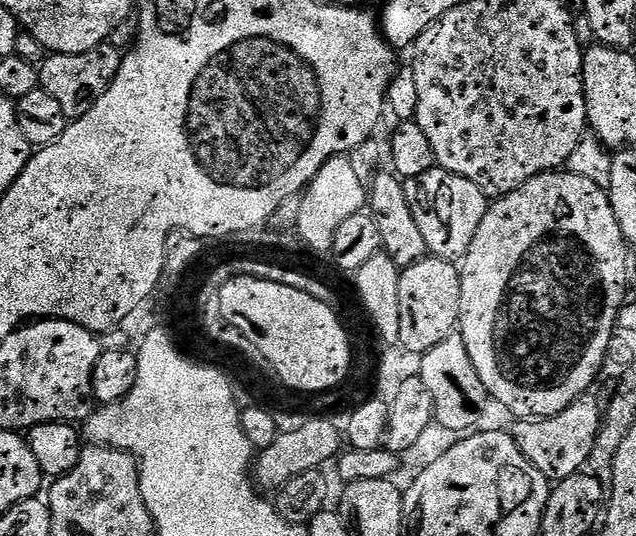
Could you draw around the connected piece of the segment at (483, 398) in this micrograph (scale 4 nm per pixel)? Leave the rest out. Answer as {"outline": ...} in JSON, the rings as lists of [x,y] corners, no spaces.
{"outline":[[[457,332],[451,334],[445,340],[441,340],[437,348],[429,348],[429,352],[422,354],[418,362],[417,376],[423,381],[425,388],[429,388],[429,397],[433,400],[434,421],[438,425],[440,422],[447,430],[474,431],[483,418],[483,409],[486,408],[487,402],[489,403],[489,395],[485,384],[481,384],[481,376],[477,376],[477,368],[473,368],[473,360],[469,360],[469,348],[465,348],[465,340],[462,336]]]}

